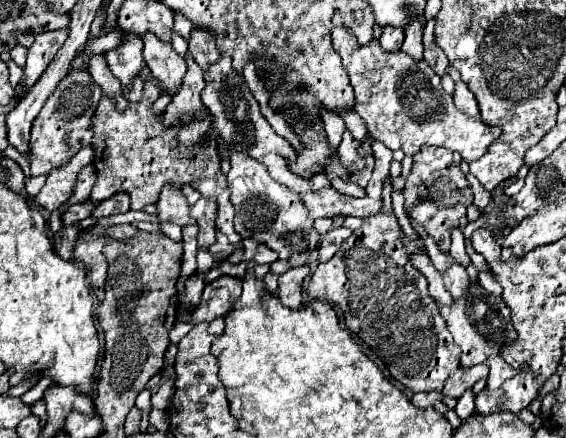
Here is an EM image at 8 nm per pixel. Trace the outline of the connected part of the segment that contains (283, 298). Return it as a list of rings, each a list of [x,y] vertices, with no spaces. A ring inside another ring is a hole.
[[[300,266],[300,268],[290,268],[284,274],[280,274],[278,278],[278,292],[276,296],[280,298],[280,302],[292,310],[300,308],[302,304],[302,282],[308,276],[310,268],[308,266]]]

